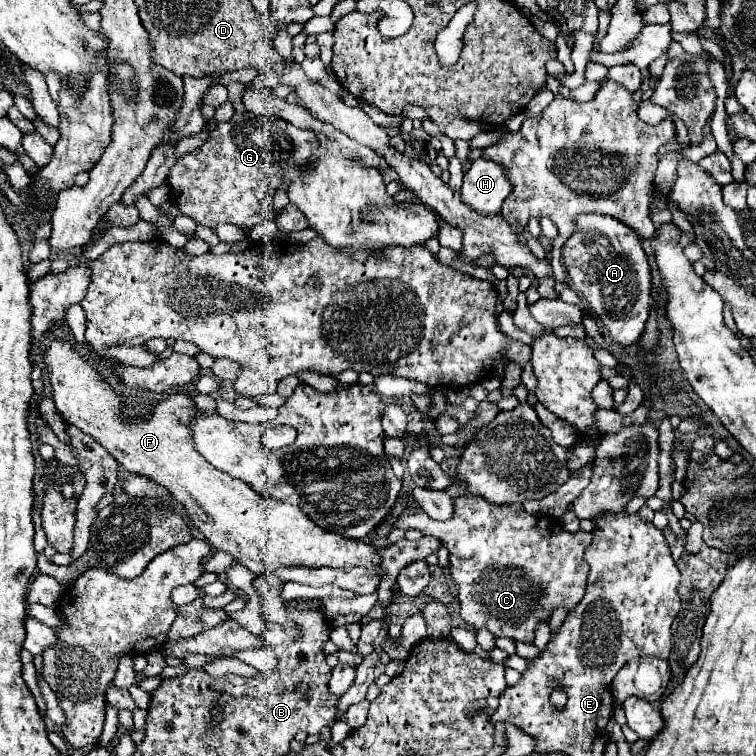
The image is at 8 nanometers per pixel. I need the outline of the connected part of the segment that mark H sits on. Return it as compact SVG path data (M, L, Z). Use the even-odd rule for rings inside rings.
M478 158L464 174L462 200L480 214L498 214L502 202L512 192L504 166Z

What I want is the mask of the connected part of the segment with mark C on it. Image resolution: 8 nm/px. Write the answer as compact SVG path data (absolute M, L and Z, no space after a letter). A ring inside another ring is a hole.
M464 492L464 494L454 496L452 500L454 500L454 516L452 516L448 522L434 522L434 520L430 520L420 508L404 508L404 510L398 514L396 522L394 522L394 528L400 528L400 530L420 530L424 536L436 536L436 538L448 548L448 552L450 552L450 572L452 572L452 580L454 580L454 584L458 586L460 616L464 618L464 622L466 622L468 626L472 626L472 628L476 628L476 630L478 630L478 628L486 628L486 630L490 630L494 636L506 636L506 638L512 638L512 640L518 640L518 642L532 642L532 640L534 640L534 628L536 628L536 624L538 624L540 620L548 620L550 614L554 612L554 608L564 606L564 608L572 610L572 608L582 600L582 596L584 596L584 592L586 592L586 578L588 578L588 564L584 562L584 550L586 550L586 546L592 542L592 534L590 534L590 532L578 530L576 534L570 534L570 532L562 530L558 522L554 522L554 520L550 520L550 518L530 516L520 504L502 504L502 506L498 506L498 504L486 502L486 500L484 500L482 496L478 496L478 494L470 496L468 492Z

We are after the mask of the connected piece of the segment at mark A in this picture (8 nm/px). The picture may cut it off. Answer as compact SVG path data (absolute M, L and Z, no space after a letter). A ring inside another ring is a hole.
M586 214L574 220L574 232L562 250L562 262L568 270L570 288L594 308L594 318L608 328L614 342L634 344L644 332L652 296L650 266L640 238L614 216Z

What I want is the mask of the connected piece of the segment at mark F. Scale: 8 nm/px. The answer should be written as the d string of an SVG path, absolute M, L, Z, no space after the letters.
M56 340L48 352L46 352L46 364L48 364L48 378L52 386L52 398L64 420L82 432L94 436L128 472L146 476L160 486L164 486L180 504L184 504L186 512L190 514L192 524L204 534L204 538L222 552L232 554L242 566L246 566L254 574L266 574L276 568L342 568L350 570L354 566L366 568L374 572L376 576L384 576L384 570L380 568L380 556L372 544L366 544L362 540L352 540L338 536L334 532L328 532L320 528L316 522L312 522L300 508L294 508L290 504L264 498L256 490L252 490L248 484L244 484L238 478L232 478L218 468L214 468L196 448L194 440L190 436L190 420L198 416L198 408L194 400L186 394L172 394L160 404L154 406L154 412L140 422L132 422L130 418L124 418L120 414L122 396L114 394L104 380L100 378L100 372L94 364L84 360L68 342Z

